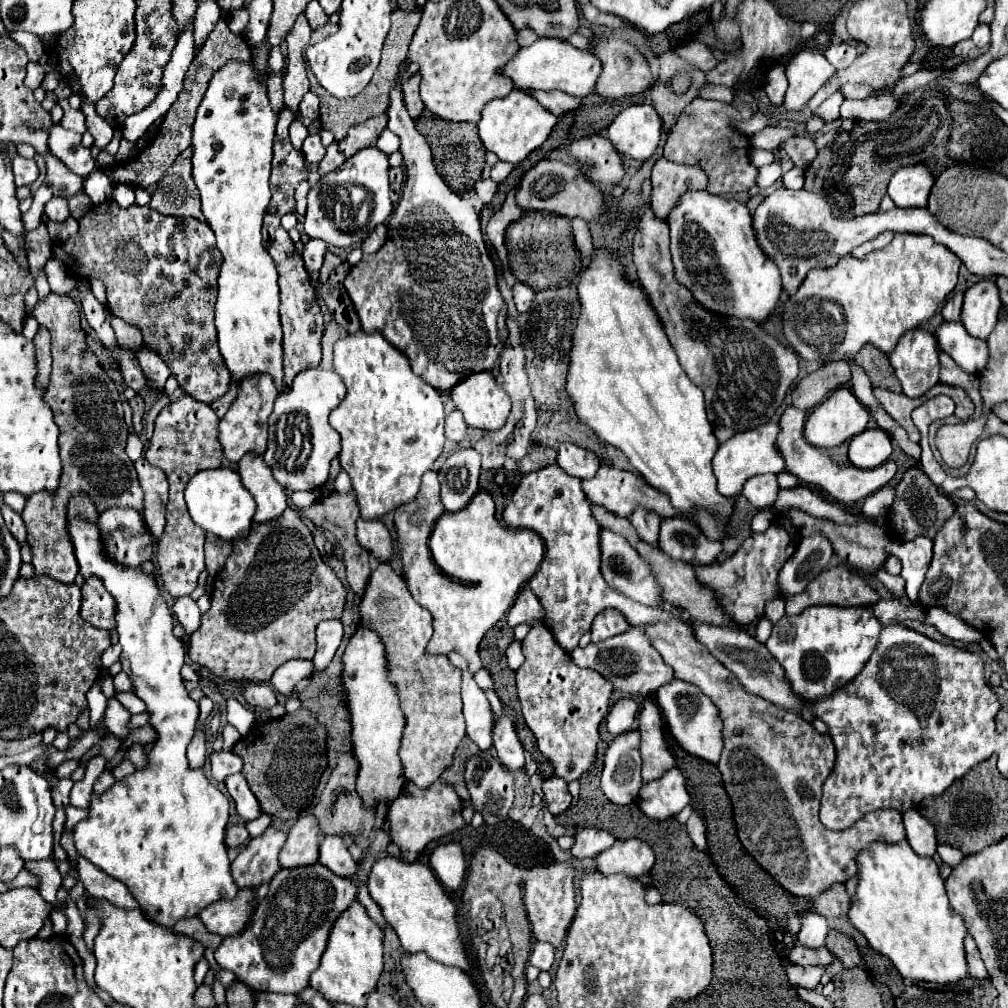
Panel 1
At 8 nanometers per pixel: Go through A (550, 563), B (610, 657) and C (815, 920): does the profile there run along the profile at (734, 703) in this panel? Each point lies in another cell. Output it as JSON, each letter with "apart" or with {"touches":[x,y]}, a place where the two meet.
{"A":{"touches":[658,621]},"B":{"touches":[658,652]},"C":{"touches":[819,913]}}

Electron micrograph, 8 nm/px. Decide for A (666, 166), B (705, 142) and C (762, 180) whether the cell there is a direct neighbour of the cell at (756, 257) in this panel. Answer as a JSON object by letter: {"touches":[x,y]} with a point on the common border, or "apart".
{"A":{"touches":[680,198]},"B":{"touches":[716,194]},"C":"apart"}

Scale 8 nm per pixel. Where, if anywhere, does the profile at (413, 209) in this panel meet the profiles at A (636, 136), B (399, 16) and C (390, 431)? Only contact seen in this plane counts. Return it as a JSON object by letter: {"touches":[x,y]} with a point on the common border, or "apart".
{"A":"apart","B":{"touches":[389,96]},"C":{"touches":[403,354]}}

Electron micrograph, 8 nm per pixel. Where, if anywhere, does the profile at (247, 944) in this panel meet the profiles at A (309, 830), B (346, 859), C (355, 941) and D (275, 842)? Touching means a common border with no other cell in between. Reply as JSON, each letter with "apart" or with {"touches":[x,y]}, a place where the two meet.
{"A":{"touches":[299,866]},"B":{"touches":[335,873]},"C":{"touches":[328,938]},"D":{"touches":[275,874]}}

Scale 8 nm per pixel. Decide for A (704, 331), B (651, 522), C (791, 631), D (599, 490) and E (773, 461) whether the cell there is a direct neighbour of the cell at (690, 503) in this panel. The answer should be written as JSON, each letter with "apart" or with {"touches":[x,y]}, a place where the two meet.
{"A":{"touches":[685,373]},"B":"apart","C":"apart","D":{"touches":[659,490]},"E":{"touches":[716,478]}}

